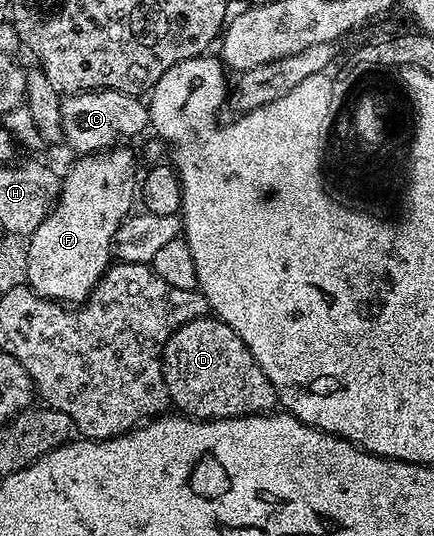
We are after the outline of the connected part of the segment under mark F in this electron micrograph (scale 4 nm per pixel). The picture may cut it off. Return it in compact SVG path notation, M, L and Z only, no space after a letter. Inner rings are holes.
M110 148L99 153L76 157L76 162L62 175L58 202L41 221L40 226L29 235L27 248L26 285L42 298L64 304L82 304L93 292L103 273L113 262L115 233L132 213L131 201L137 198L137 174L135 178L135 154L131 150Z

